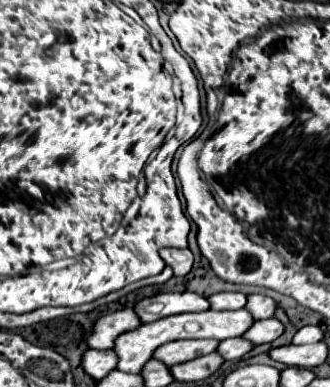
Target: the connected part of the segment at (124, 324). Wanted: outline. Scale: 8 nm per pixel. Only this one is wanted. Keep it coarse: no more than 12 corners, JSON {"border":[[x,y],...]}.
{"border":[[129,307],[95,321],[87,335],[91,349],[113,349],[117,335],[141,321]]}

